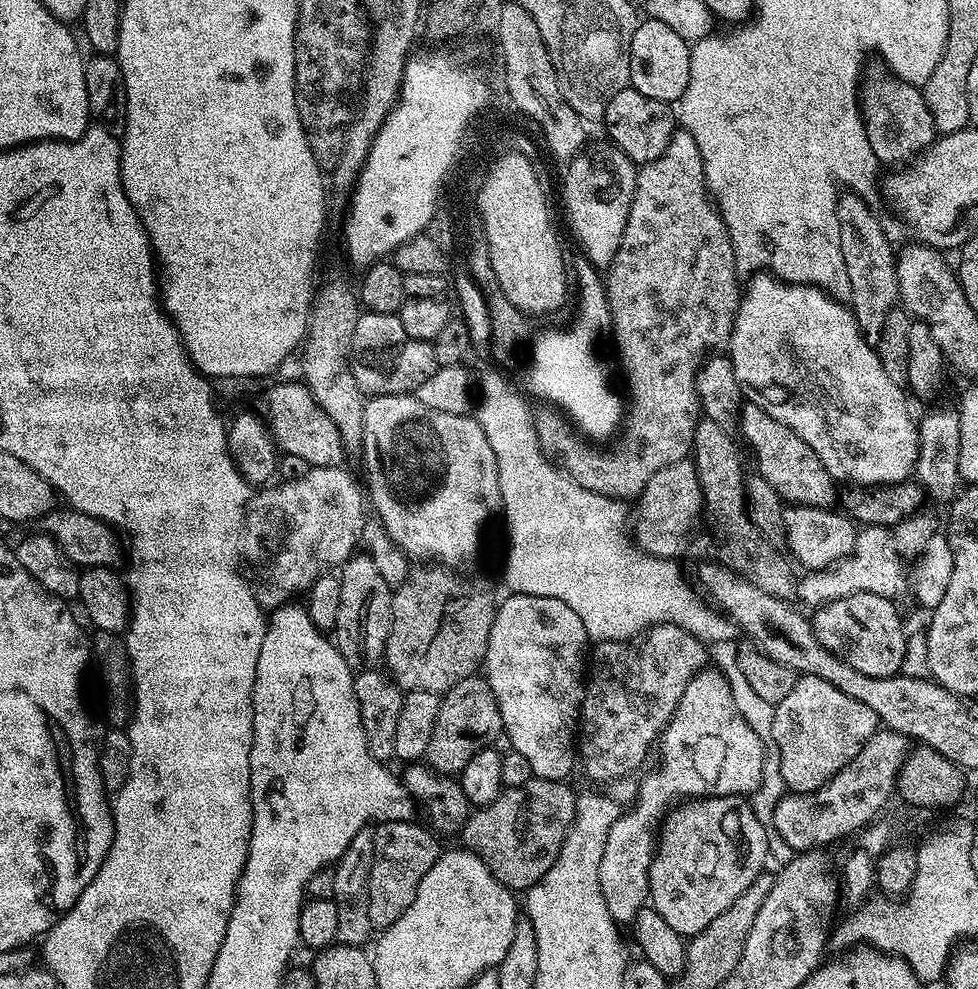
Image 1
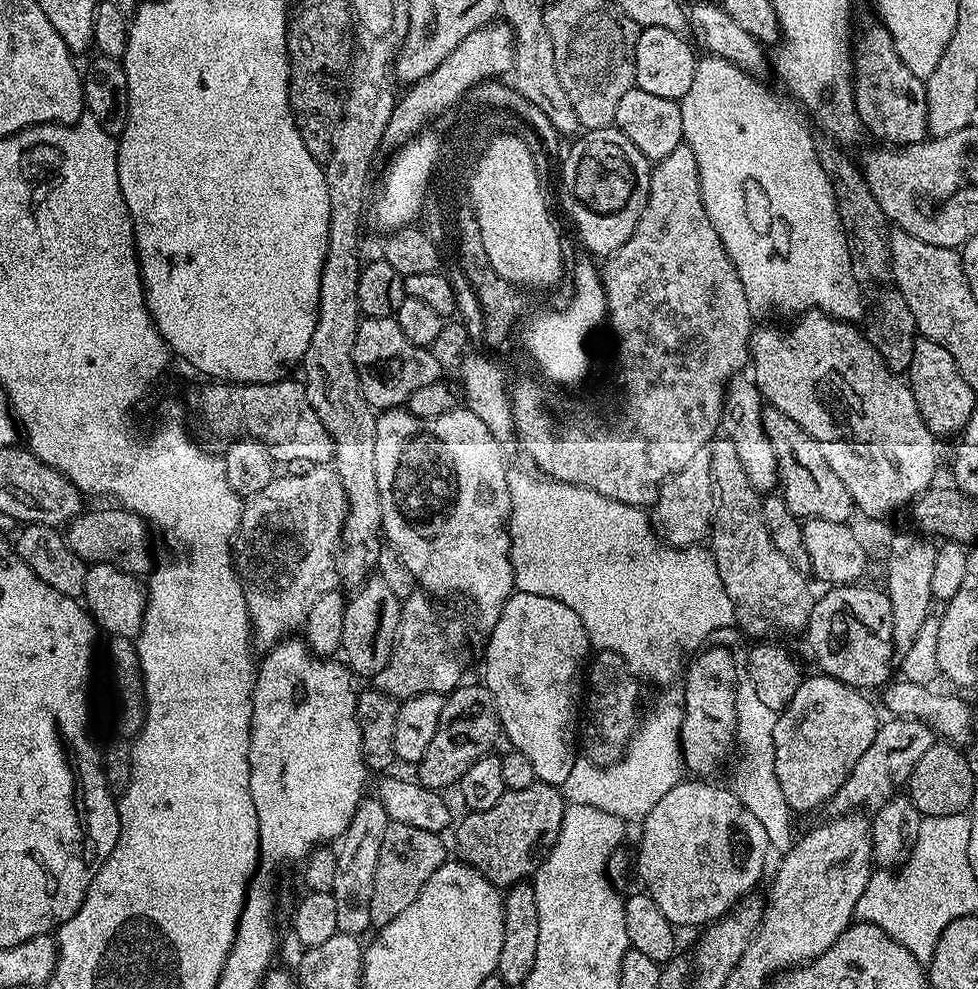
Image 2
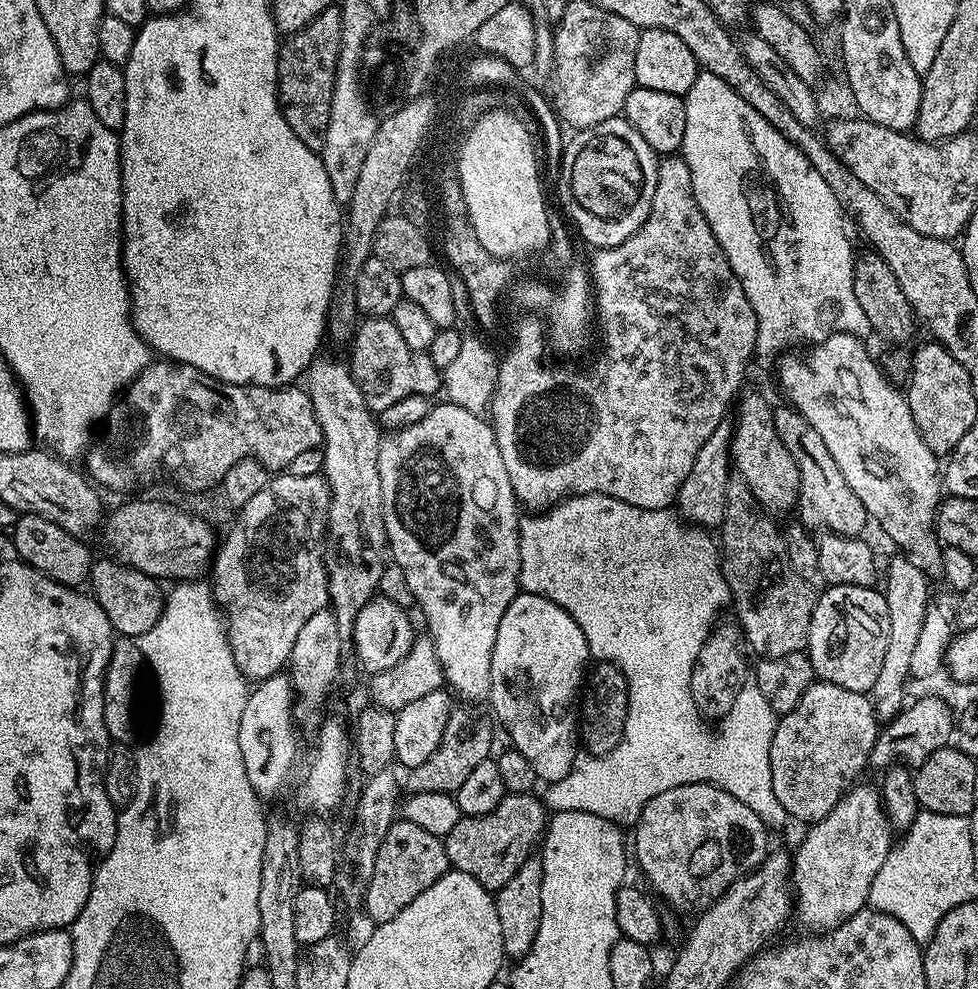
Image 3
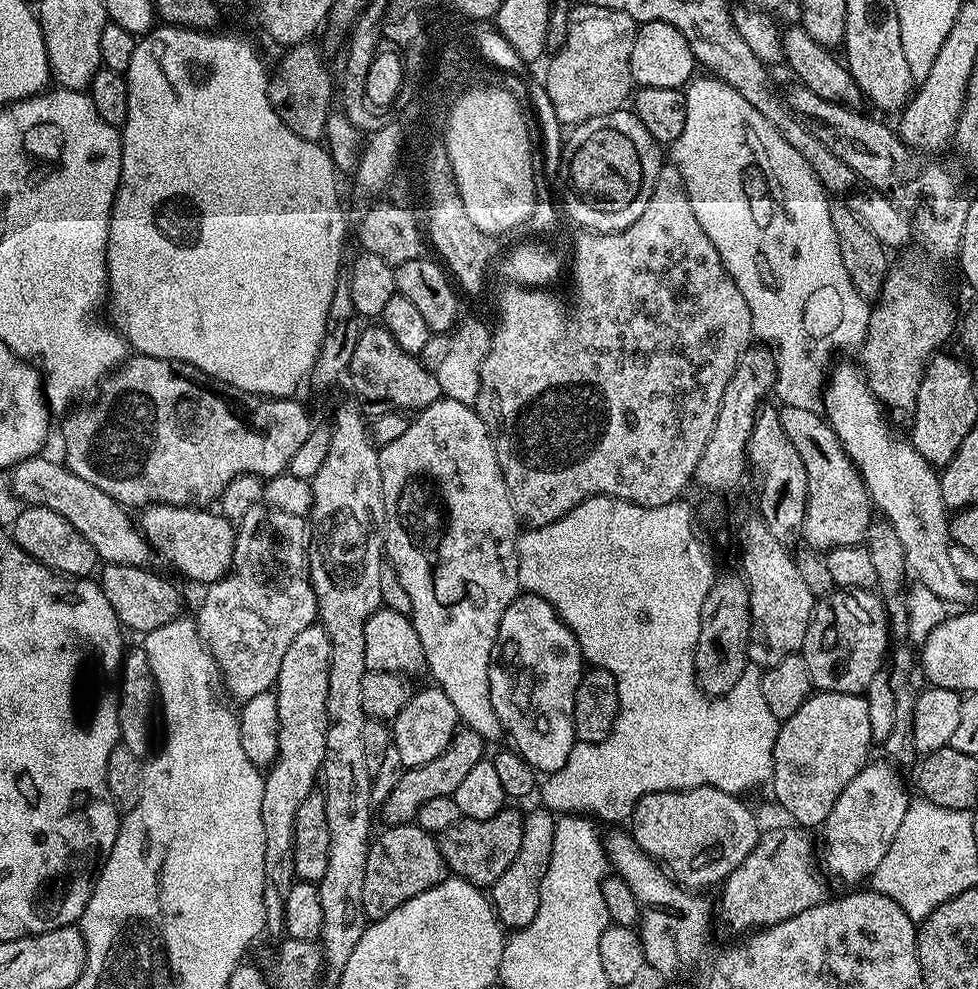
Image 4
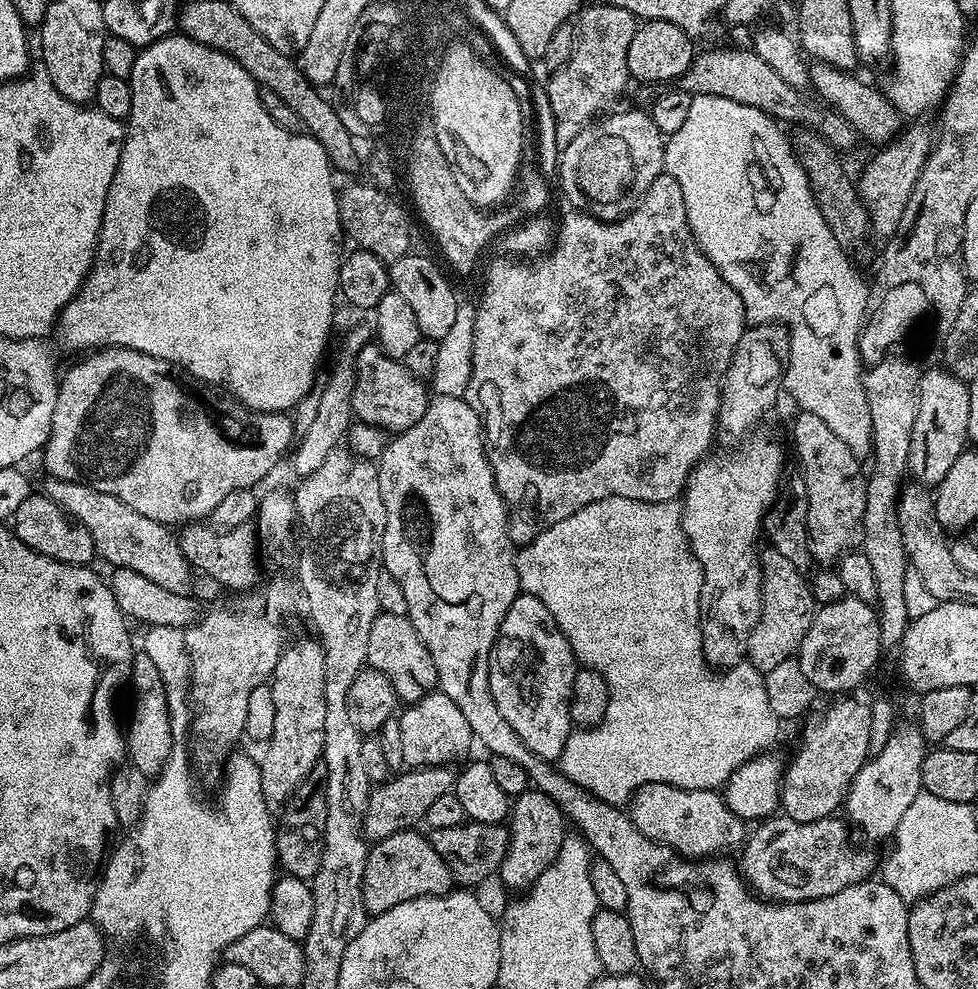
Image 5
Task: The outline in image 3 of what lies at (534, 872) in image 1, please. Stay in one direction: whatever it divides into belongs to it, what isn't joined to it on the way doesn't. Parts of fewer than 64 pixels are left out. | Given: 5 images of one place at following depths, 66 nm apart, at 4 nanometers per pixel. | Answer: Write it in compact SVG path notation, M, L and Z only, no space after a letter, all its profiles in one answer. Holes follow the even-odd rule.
M527 792L505 794L490 814L461 815L460 821L443 837L448 863L455 871L470 874L486 891L495 894L533 855L550 819L549 809L539 795Z

